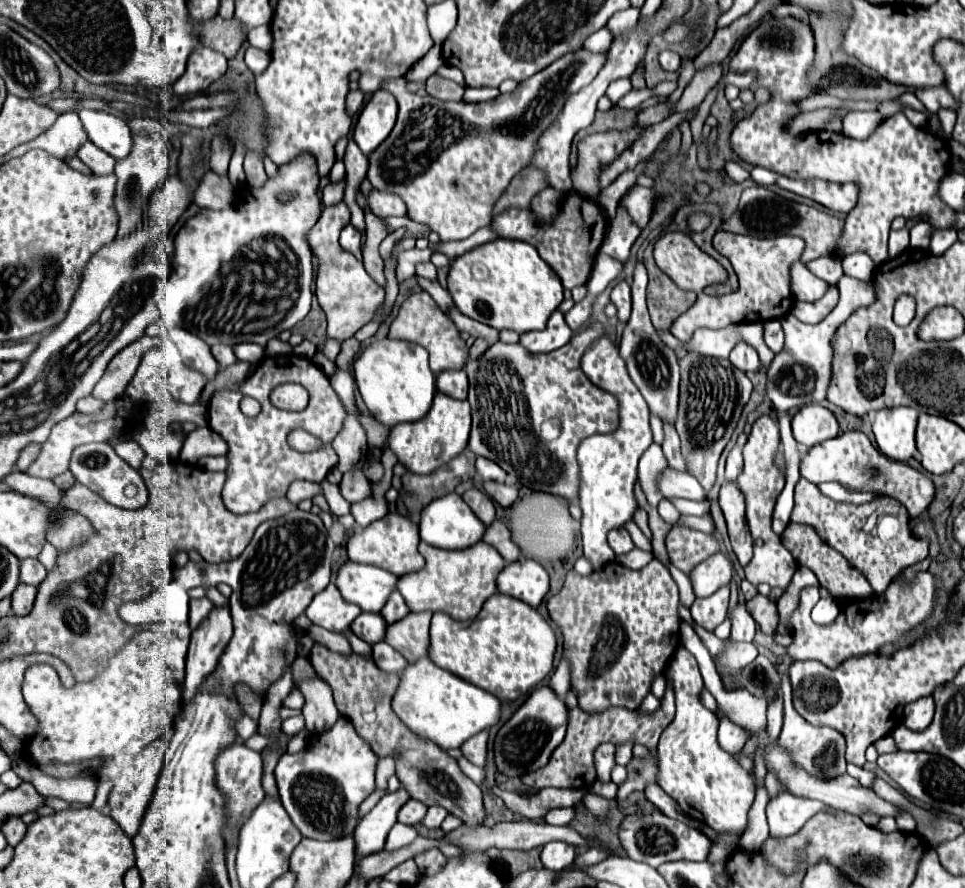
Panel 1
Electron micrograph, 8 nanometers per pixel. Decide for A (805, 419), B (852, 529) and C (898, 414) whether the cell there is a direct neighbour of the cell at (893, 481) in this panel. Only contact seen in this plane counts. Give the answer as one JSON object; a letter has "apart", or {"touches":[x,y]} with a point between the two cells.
{"A":{"touches":[822,442]},"B":{"touches":[899,502]},"C":{"touches":[885,455]}}

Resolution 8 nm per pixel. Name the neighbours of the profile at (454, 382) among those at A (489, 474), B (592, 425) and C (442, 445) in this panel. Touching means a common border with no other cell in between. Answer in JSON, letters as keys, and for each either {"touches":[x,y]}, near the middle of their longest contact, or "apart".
{"A":"apart","B":{"touches":[468,382]},"C":{"touches":[451,396]}}

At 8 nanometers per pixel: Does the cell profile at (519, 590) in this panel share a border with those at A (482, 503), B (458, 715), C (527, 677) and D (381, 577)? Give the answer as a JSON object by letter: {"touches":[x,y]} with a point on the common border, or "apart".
{"A":"apart","B":"apart","C":{"touches":[519,599]},"D":"apart"}

